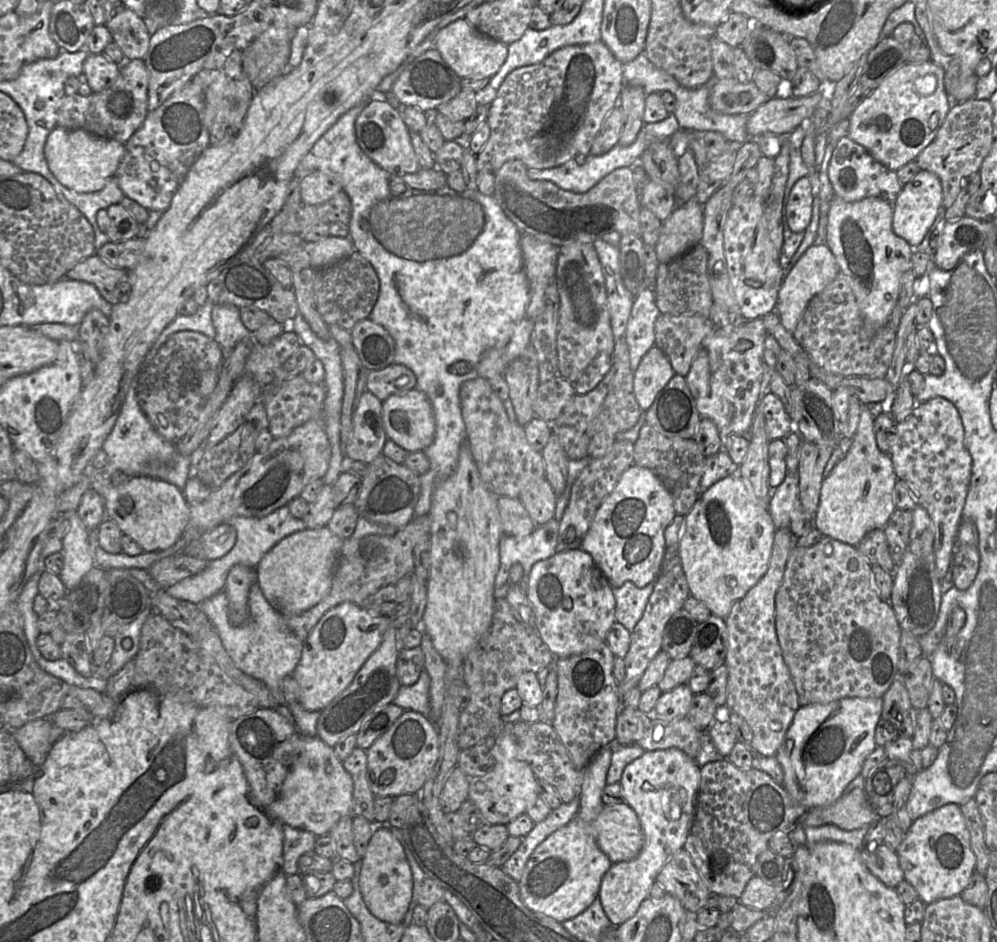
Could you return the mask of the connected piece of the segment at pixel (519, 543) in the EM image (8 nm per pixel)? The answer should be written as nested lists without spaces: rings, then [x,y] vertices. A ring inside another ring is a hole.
[[[553,517],[525,537],[503,535],[499,544],[500,563],[494,589],[509,582],[509,572],[514,564],[521,564],[524,576],[528,576],[537,562],[553,556],[559,541],[559,526],[560,521]]]

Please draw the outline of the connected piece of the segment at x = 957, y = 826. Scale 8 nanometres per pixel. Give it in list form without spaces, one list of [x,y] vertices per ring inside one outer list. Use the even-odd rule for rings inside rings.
[[[954,803],[915,820],[895,852],[899,857],[904,879],[915,888],[918,899],[926,905],[960,895],[976,871],[976,856],[971,849],[970,833],[960,806]]]

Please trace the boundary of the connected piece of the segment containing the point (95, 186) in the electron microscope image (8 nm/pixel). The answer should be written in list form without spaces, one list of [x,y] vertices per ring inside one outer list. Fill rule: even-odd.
[[[56,126],[49,133],[44,146],[44,155],[52,174],[63,186],[78,193],[100,191],[109,179],[114,178],[124,152],[124,144],[115,139],[61,126]]]

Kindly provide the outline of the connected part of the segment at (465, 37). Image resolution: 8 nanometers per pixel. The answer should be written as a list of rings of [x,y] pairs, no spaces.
[[[465,18],[458,19],[442,28],[435,37],[434,47],[460,79],[491,78],[504,64],[508,52],[508,45],[480,34]]]

